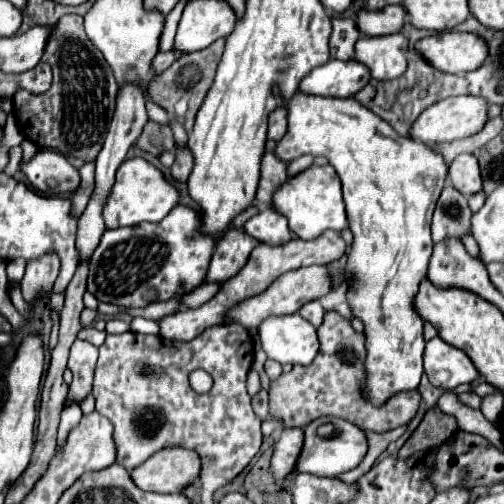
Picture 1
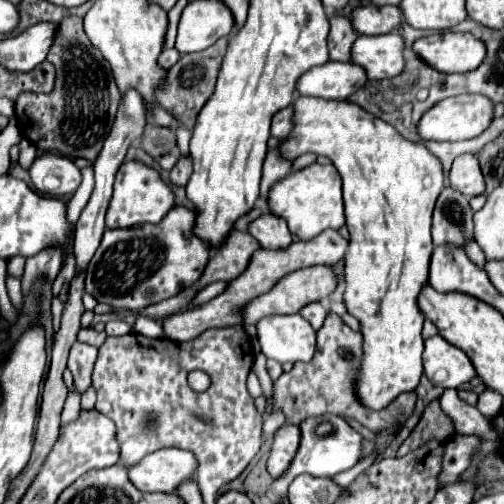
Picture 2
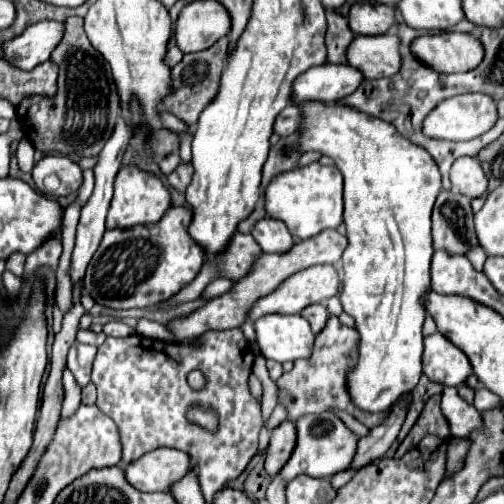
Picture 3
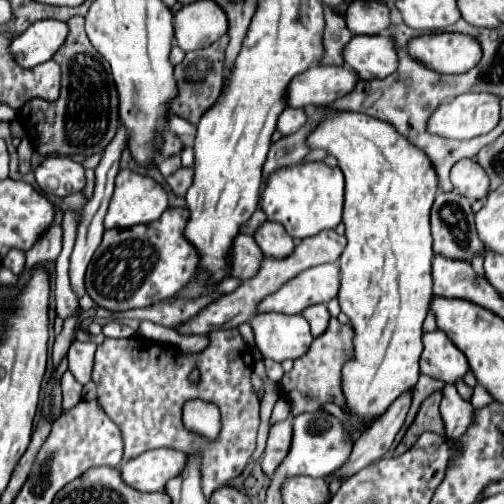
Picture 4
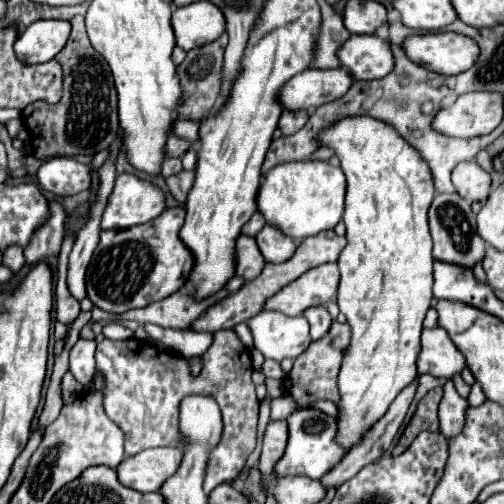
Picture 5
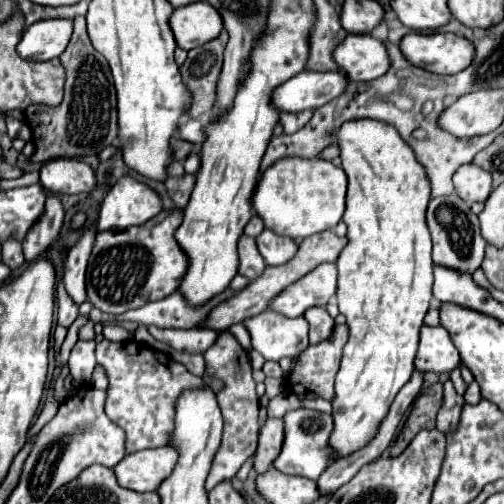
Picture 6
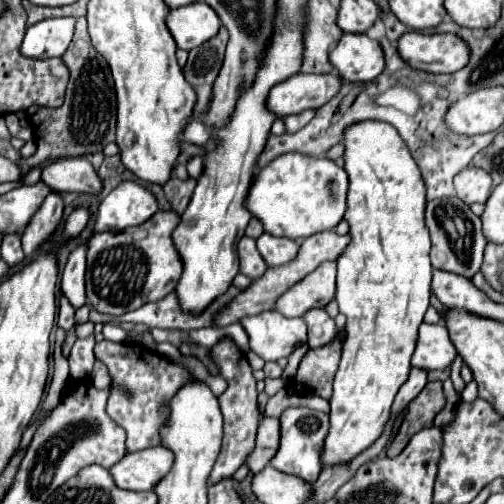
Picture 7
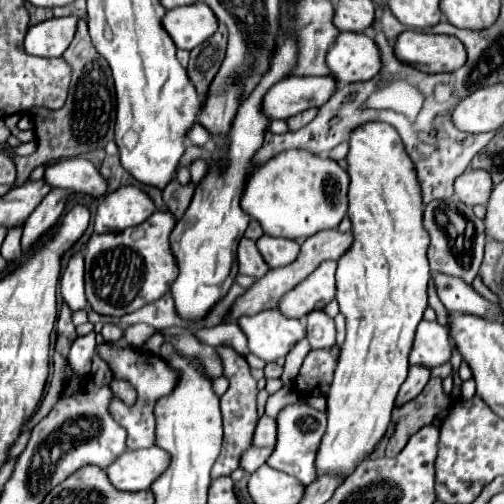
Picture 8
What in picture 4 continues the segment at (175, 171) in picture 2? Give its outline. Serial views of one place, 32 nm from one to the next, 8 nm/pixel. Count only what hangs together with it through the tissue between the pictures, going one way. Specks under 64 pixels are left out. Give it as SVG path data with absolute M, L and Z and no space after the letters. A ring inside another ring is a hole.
M180 168L180 170L174 172L172 176L168 176L166 182L168 182L168 186L172 188L172 192L174 192L176 196L184 198L186 190L192 186L192 178L194 178L192 168Z

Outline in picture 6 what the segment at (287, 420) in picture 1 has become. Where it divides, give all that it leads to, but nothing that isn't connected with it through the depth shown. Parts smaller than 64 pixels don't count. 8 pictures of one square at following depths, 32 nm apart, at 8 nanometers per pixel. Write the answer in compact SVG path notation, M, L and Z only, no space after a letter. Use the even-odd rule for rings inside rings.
M336 326L332 340L324 344L308 346L296 366L294 372L288 376L288 384L294 384L292 390L298 398L320 396L324 400L332 400L334 396L334 376L340 366L342 348L348 342L348 326Z

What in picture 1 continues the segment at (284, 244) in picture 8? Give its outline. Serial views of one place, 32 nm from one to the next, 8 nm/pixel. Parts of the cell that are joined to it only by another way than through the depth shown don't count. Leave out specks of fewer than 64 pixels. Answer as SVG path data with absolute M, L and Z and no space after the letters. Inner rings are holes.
M266 208L258 216L250 218L246 222L246 232L250 236L254 236L258 242L268 244L268 246L286 244L292 240L288 222L278 212L272 212L272 208Z

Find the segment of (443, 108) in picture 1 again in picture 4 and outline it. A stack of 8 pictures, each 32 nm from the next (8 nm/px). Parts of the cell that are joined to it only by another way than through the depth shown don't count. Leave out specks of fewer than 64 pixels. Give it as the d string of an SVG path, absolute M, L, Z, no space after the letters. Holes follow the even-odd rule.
M488 92L478 94L460 94L450 104L442 104L434 116L428 122L428 132L444 138L456 138L456 140L468 140L482 134L488 134L496 124L500 122L500 98Z

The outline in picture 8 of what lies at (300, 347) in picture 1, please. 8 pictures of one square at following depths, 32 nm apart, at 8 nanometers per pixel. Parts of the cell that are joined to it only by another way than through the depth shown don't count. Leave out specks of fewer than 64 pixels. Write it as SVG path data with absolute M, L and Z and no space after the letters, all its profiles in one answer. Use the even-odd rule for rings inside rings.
M278 308L262 310L254 316L240 316L236 324L248 338L248 350L266 362L286 356L306 336L304 322L286 318Z

